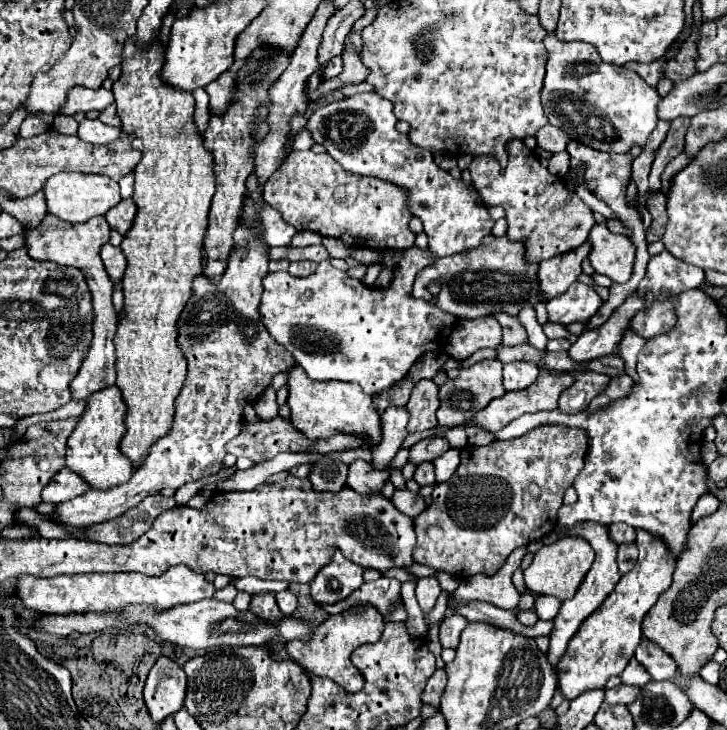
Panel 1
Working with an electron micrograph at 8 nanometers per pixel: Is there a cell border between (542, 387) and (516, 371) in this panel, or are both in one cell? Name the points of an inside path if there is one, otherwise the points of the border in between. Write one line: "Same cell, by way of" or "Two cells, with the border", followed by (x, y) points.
Two cells, with the border (508, 391), (517, 391), (523, 390), (523, 388), (528, 388), (537, 379), (537, 376), (540, 373)

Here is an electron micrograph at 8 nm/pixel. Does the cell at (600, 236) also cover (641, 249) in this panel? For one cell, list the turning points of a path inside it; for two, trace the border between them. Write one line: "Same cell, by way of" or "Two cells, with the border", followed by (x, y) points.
Two cells, with the border (612, 282), (624, 284), (632, 276), (636, 248), (634, 247), (633, 242), (629, 240), (629, 238)

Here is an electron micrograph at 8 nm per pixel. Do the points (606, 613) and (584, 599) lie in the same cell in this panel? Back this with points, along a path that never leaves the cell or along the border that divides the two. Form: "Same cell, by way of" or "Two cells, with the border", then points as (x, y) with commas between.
Two cells, with the border (579, 629), (581, 624), (584, 624), (585, 620), (592, 616), (593, 612), (597, 611), (597, 608), (607, 599), (607, 596), (613, 591), (615, 586)

